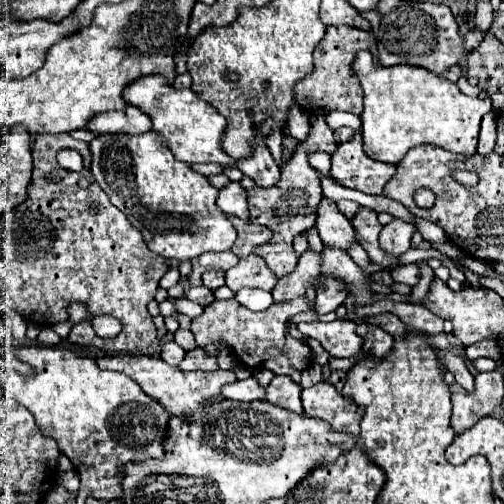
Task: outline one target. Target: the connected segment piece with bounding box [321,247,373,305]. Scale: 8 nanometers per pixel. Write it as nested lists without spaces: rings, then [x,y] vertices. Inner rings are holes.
[[[323,247],[321,251],[321,275],[331,275],[343,279],[349,285],[349,295],[357,299],[357,303],[371,303],[373,291],[367,287],[369,277],[361,273],[361,267],[337,247]]]

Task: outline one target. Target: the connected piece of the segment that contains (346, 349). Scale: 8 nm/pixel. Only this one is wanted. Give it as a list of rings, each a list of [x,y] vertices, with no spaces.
[[[337,319],[333,323],[299,323],[299,331],[311,339],[317,339],[331,357],[355,357],[361,353],[363,337],[355,333],[355,323]]]

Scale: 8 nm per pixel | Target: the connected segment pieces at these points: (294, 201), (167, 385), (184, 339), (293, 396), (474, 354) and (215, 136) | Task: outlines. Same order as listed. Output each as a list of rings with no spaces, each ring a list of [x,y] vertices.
[[[311,115],[309,117],[309,125],[311,125],[309,137],[293,151],[291,159],[281,165],[281,179],[277,181],[277,185],[273,185],[269,189],[253,187],[251,191],[247,191],[249,221],[257,223],[257,225],[265,225],[265,227],[269,227],[273,231],[271,241],[265,243],[265,245],[255,247],[253,253],[259,255],[267,263],[267,267],[277,275],[277,279],[281,279],[283,275],[293,271],[293,267],[297,265],[297,253],[293,249],[293,239],[299,233],[305,233],[305,231],[309,231],[315,225],[317,203],[323,197],[317,171],[309,165],[307,155],[311,151],[333,153],[337,149],[337,143],[333,139],[333,131],[325,123],[325,115]]]
[[[119,353],[119,355],[105,355],[101,359],[95,361],[101,369],[119,371],[129,375],[131,379],[135,379],[141,389],[153,397],[155,401],[159,401],[171,415],[193,415],[197,413],[201,407],[205,407],[207,403],[219,399],[221,395],[221,387],[225,383],[233,383],[237,381],[233,371],[223,371],[217,369],[213,373],[205,373],[205,371],[181,371],[179,367],[173,367],[169,363],[165,363],[159,357],[149,357],[149,355],[137,355],[137,353]]]
[[[181,327],[175,331],[175,343],[179,343],[185,351],[191,351],[197,347],[193,333],[189,329],[181,329]]]
[[[275,375],[271,379],[271,383],[267,385],[267,401],[285,409],[291,409],[295,413],[303,413],[303,405],[301,405],[301,387],[287,375],[279,377]]]
[[[483,339],[483,341],[479,341],[479,343],[469,345],[465,353],[467,353],[467,357],[469,357],[471,361],[477,359],[477,357],[491,357],[491,359],[499,359],[499,357],[501,357],[497,343],[491,341],[491,339]]]
[[[149,75],[129,83],[123,91],[123,99],[149,115],[153,131],[161,135],[163,145],[173,151],[175,159],[185,163],[219,163],[223,167],[235,165],[235,159],[225,155],[219,145],[227,121],[191,89],[173,89],[161,75]]]

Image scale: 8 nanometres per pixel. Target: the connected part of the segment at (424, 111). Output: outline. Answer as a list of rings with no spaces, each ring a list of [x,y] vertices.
[[[359,51],[353,61],[363,95],[363,149],[369,157],[397,165],[411,147],[431,143],[453,153],[473,155],[477,149],[479,123],[491,111],[491,99],[473,99],[459,91],[459,87],[443,75],[435,75],[425,67],[393,65],[383,67],[373,61],[369,51]]]

